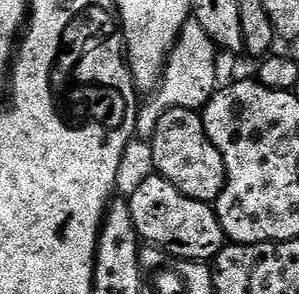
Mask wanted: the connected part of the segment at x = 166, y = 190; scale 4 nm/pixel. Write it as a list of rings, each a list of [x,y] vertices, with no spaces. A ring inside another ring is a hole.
[[[150,175],[129,196],[131,218],[140,238],[147,241],[156,250],[164,249],[167,253],[179,257],[180,262],[201,261],[214,262],[215,256],[221,252],[225,244],[223,228],[214,208],[208,202],[189,199],[189,195],[181,195],[173,183],[163,177]]]

